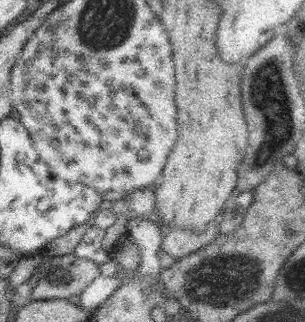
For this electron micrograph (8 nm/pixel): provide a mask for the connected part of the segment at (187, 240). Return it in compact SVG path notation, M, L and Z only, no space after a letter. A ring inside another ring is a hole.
M209 222L202 232L188 232L179 226L171 226L162 236L162 251L171 255L175 260L189 255L206 244L210 244L218 230L217 222Z

